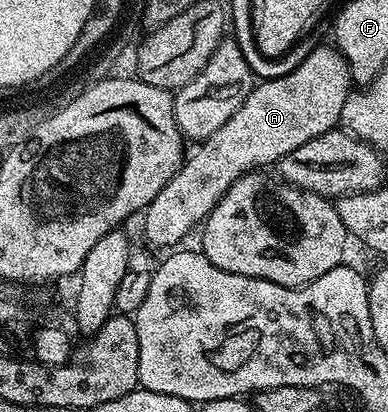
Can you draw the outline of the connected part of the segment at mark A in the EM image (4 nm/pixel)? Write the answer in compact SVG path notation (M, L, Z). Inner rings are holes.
M321 43L319 47L307 55L303 59L302 64L292 73L288 73L285 76L274 76L271 78L264 78L259 81L253 87L252 93L246 98L246 102L242 102L242 106L238 106L238 110L234 110L234 114L230 114L230 118L226 118L226 122L222 122L222 126L218 126L218 130L214 130L214 134L210 134L206 139L199 141L195 145L196 153L189 155L181 164L180 169L174 174L174 178L170 178L170 182L166 182L166 186L162 186L162 190L158 190L158 194L148 204L147 208L142 213L142 219L144 219L144 236L153 244L156 248L168 248L164 250L172 250L177 247L176 244L179 240L184 240L188 236L188 231L192 227L203 225L207 220L208 215L214 210L214 206L220 199L226 194L226 190L230 190L230 186L240 176L243 176L245 172L255 172L257 170L267 169L267 164L275 165L286 154L290 154L290 150L298 150L298 146L302 146L302 142L310 142L314 138L318 138L322 134L333 131L340 124L340 115L342 114L342 106L346 106L350 93L354 88L354 81L351 76L351 70L348 67L348 62L339 49L333 46L331 43Z

